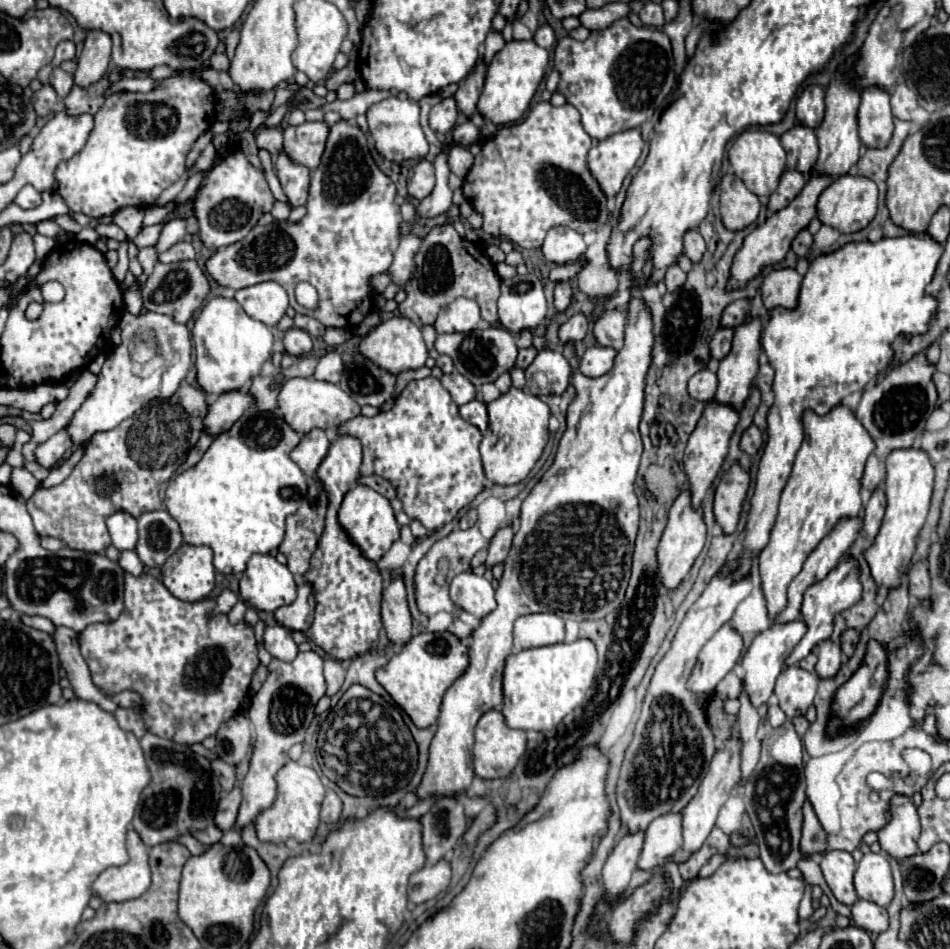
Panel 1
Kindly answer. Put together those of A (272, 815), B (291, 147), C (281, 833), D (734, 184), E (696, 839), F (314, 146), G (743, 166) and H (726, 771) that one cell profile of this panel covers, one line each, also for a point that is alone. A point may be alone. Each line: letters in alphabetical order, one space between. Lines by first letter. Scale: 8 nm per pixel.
A C
B F
D
E H
G

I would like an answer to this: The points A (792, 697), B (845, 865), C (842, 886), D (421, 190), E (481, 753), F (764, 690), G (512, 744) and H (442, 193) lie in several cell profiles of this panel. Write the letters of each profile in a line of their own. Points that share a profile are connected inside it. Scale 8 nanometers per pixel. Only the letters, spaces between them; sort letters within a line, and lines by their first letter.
A
B C
D
E G
F
H

